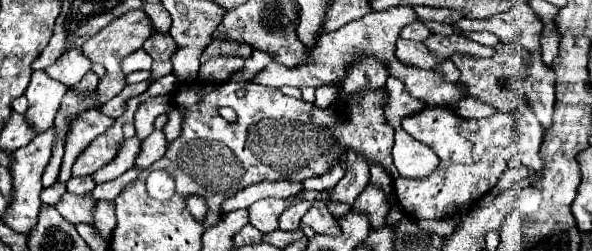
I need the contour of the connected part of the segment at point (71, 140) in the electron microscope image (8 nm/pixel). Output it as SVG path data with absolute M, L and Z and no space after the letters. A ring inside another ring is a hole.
M86 110L80 114L80 118L74 122L72 130L66 134L66 152L60 168L58 182L66 182L72 176L72 166L80 152L102 132L106 132L116 120L104 116L100 110Z

